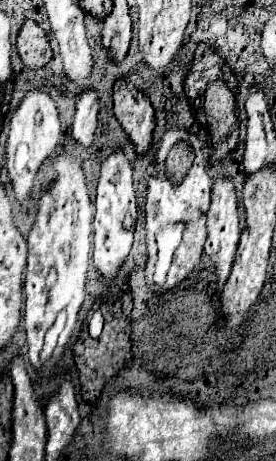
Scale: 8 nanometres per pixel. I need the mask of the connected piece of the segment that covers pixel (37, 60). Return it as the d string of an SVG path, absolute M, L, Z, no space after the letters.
M27 20L23 24L17 36L17 54L29 70L39 70L53 58L49 38L45 36L37 22Z

